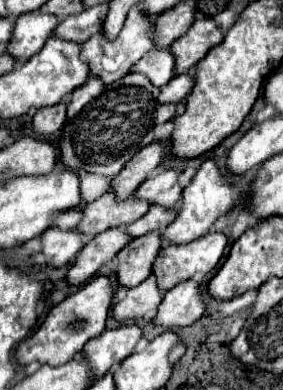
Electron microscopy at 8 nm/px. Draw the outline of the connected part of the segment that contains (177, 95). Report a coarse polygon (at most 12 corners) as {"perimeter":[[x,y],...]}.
{"perimeter":[[193,74],[173,76],[161,100],[181,102],[195,86]]}

